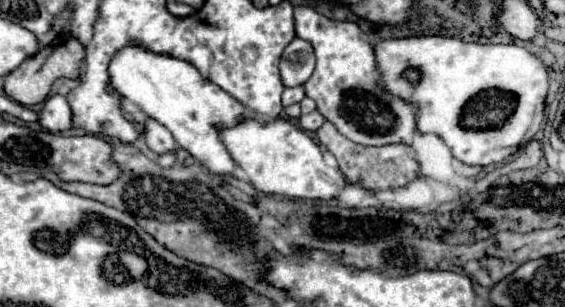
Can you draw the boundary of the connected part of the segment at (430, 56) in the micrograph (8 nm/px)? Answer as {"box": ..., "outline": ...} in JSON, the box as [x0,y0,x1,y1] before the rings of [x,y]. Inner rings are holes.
{"box":[374,36,548,166],"outline":[[[418,36],[418,38],[400,38],[400,40],[382,40],[374,44],[376,54],[376,70],[380,74],[378,86],[388,90],[390,94],[398,96],[404,102],[412,102],[418,106],[416,114],[416,130],[420,134],[436,134],[440,136],[446,146],[452,150],[452,154],[470,166],[492,166],[498,162],[508,160],[516,150],[530,138],[534,130],[540,128],[544,120],[544,98],[548,92],[548,72],[544,62],[532,54],[530,50],[516,46],[516,44],[466,44],[458,38],[446,38],[446,36]],[[416,66],[422,70],[422,80],[418,84],[410,84],[400,74],[404,68]],[[488,88],[500,88],[514,92],[518,98],[516,110],[510,118],[506,118],[502,128],[488,128],[488,130],[464,130],[458,126],[458,120],[462,116],[462,110],[466,102],[476,96],[482,90]]]}

